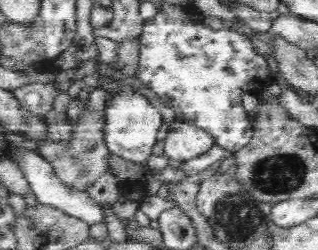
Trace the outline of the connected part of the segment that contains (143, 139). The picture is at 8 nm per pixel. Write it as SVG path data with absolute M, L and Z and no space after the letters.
M110 80L100 81L100 87L108 91L118 91L118 96L108 104L106 143L110 153L116 154L128 161L145 163L152 155L154 145L157 143L157 133L164 124L162 112L154 107L146 97L130 90L127 85L118 84Z

